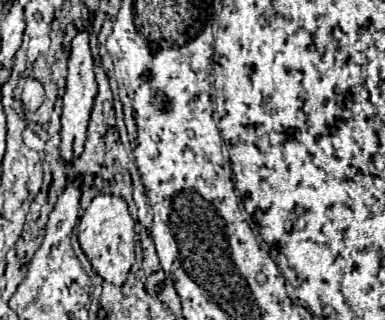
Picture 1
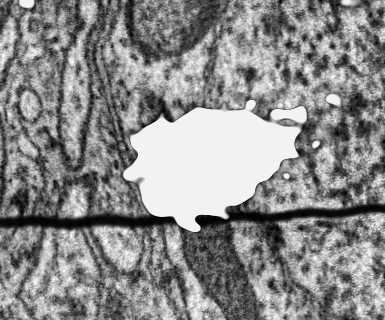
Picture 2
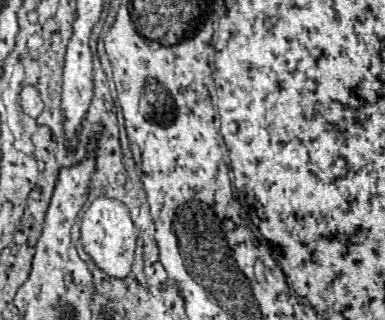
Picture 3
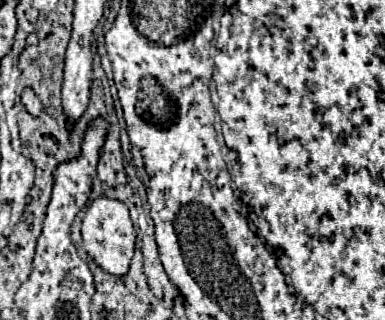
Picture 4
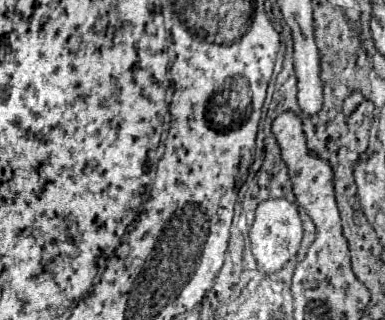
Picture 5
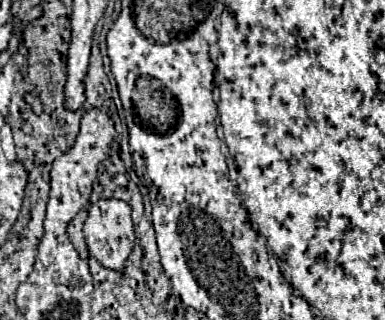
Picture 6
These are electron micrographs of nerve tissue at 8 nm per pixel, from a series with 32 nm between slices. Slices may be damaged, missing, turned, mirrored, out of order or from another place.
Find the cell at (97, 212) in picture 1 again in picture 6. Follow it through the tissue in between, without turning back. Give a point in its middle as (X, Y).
(109, 232)

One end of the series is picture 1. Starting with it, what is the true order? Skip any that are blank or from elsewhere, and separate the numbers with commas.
1, 2, 3, 4, 5, 6

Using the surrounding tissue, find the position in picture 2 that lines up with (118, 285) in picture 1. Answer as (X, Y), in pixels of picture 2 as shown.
(128, 278)

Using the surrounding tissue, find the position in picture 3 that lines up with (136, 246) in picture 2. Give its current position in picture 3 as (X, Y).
(128, 257)

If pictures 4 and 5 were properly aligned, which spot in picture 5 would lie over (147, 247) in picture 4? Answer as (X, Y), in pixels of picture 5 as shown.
(237, 247)

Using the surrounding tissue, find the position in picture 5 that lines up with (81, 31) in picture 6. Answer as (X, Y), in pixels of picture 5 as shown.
(303, 31)

